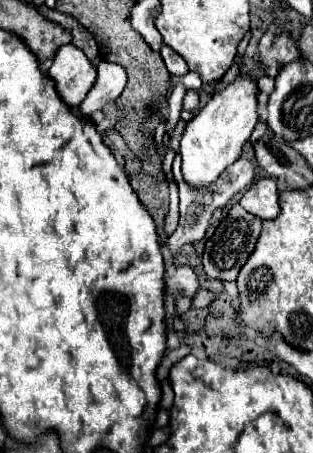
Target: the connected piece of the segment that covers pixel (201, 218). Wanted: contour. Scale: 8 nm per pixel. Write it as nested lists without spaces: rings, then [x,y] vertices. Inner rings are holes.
[[[176,154],[173,164],[172,172],[175,180],[178,184],[179,196],[181,196],[181,218],[179,218],[179,226],[177,230],[169,236],[169,242],[167,242],[167,248],[169,252],[175,256],[179,254],[179,250],[189,244],[189,242],[195,242],[195,240],[201,240],[205,236],[205,230],[209,226],[209,220],[213,216],[213,212],[217,208],[221,208],[223,204],[227,204],[237,192],[249,188],[253,182],[255,182],[255,176],[257,176],[257,166],[253,166],[251,160],[247,158],[239,158],[235,164],[231,164],[225,172],[221,172],[221,178],[217,178],[213,184],[209,184],[209,188],[201,188],[201,192],[193,192],[193,188],[189,188],[182,177],[181,172],[181,156]]]

